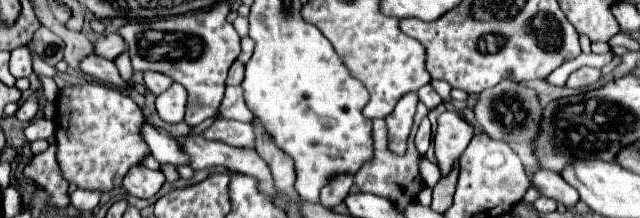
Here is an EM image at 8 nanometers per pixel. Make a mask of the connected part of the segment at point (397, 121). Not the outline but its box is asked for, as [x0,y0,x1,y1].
[385,92,419,154]

